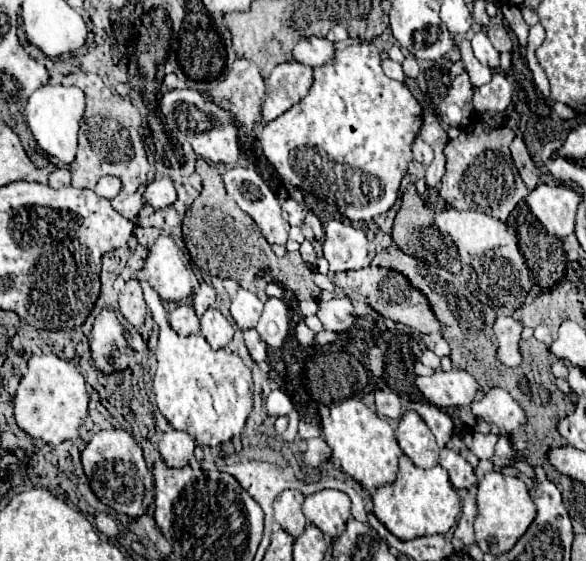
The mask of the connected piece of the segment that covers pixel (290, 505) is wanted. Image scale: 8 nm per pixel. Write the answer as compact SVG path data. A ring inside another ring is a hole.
M284 490L274 500L276 522L294 538L302 534L302 530L308 524L306 516L302 514L302 502L304 502L304 494L300 490Z

